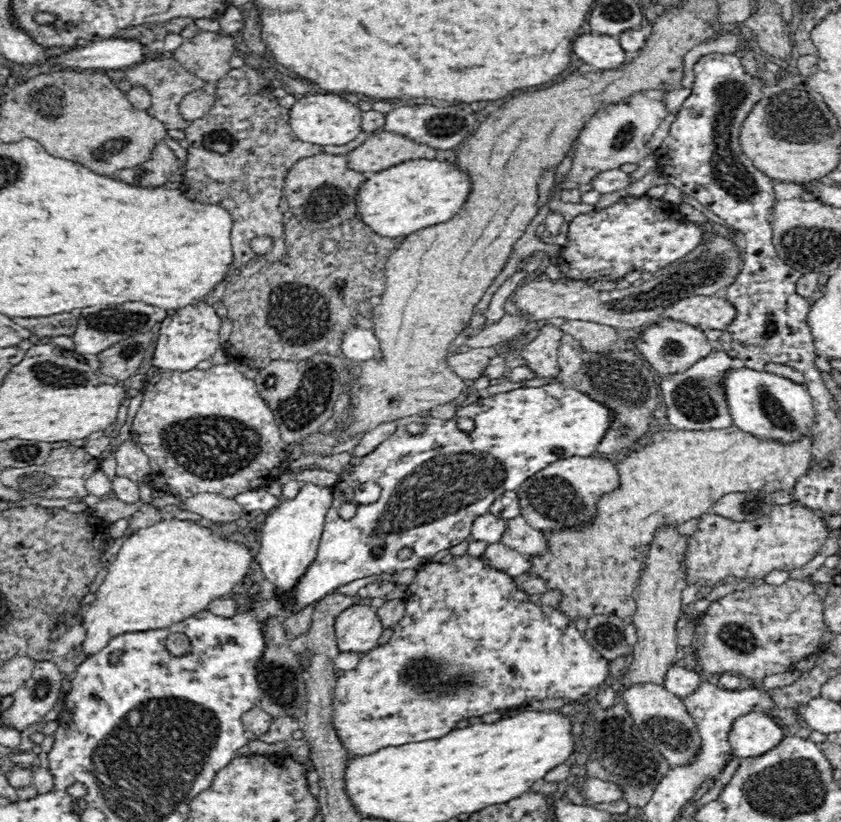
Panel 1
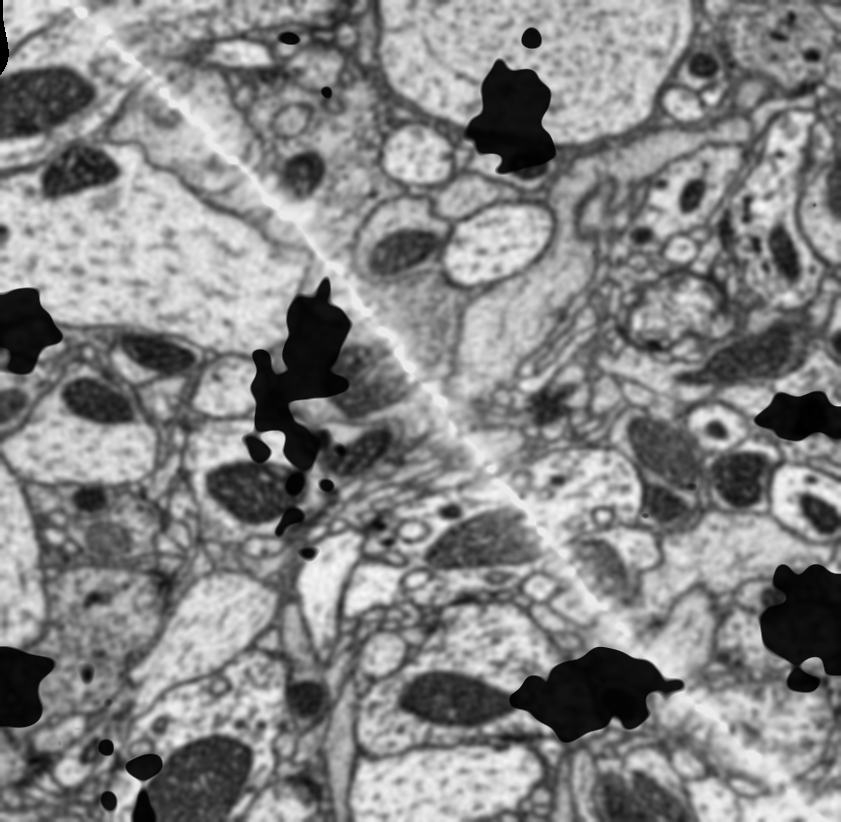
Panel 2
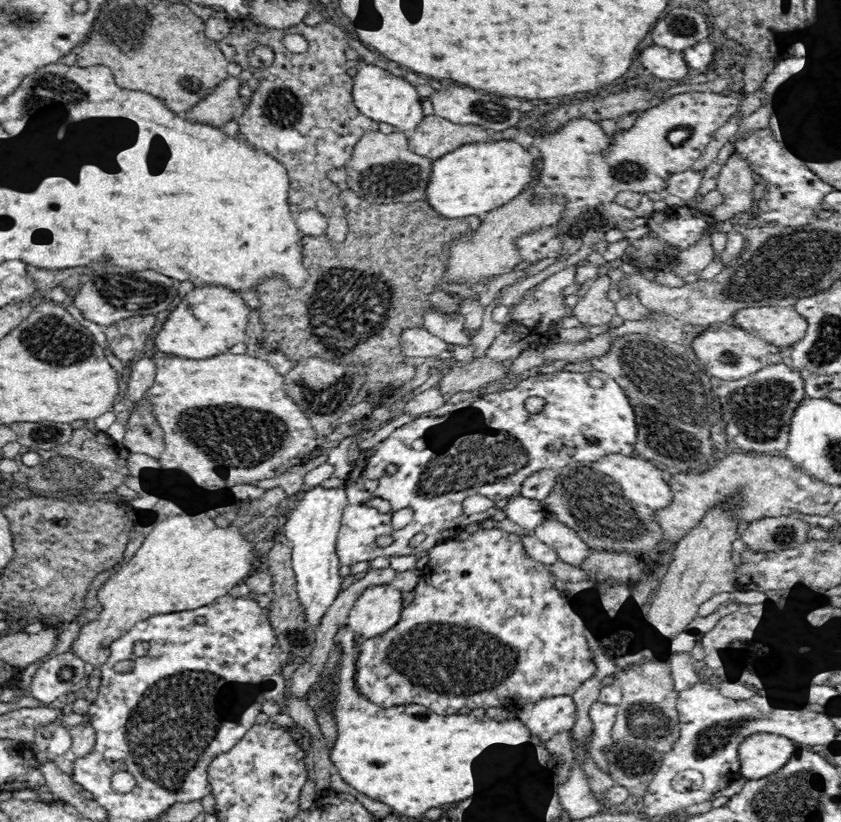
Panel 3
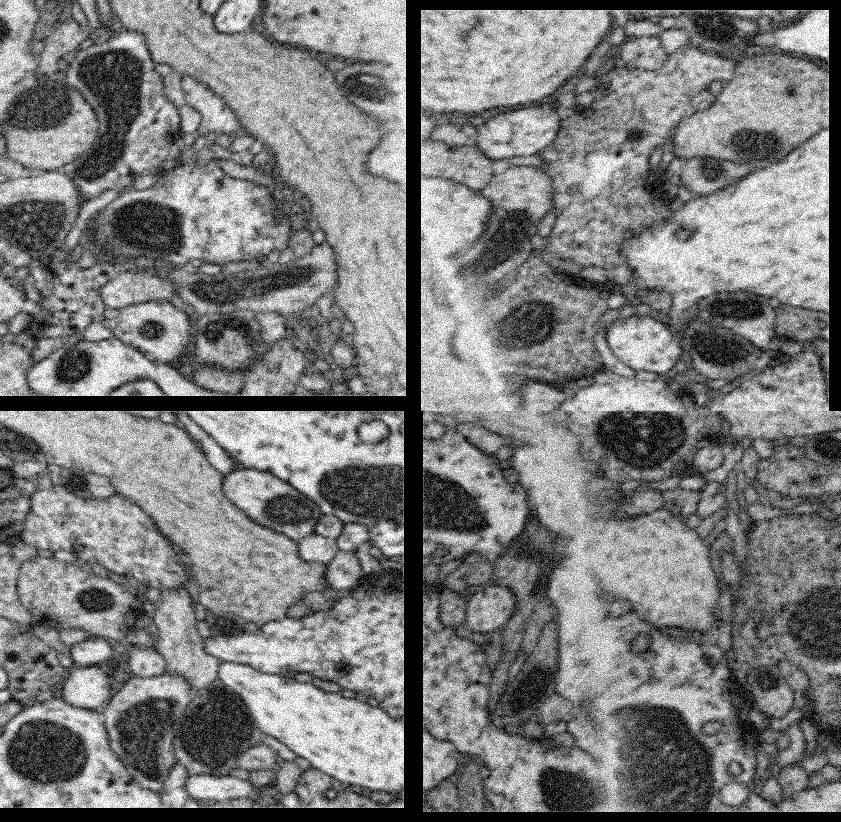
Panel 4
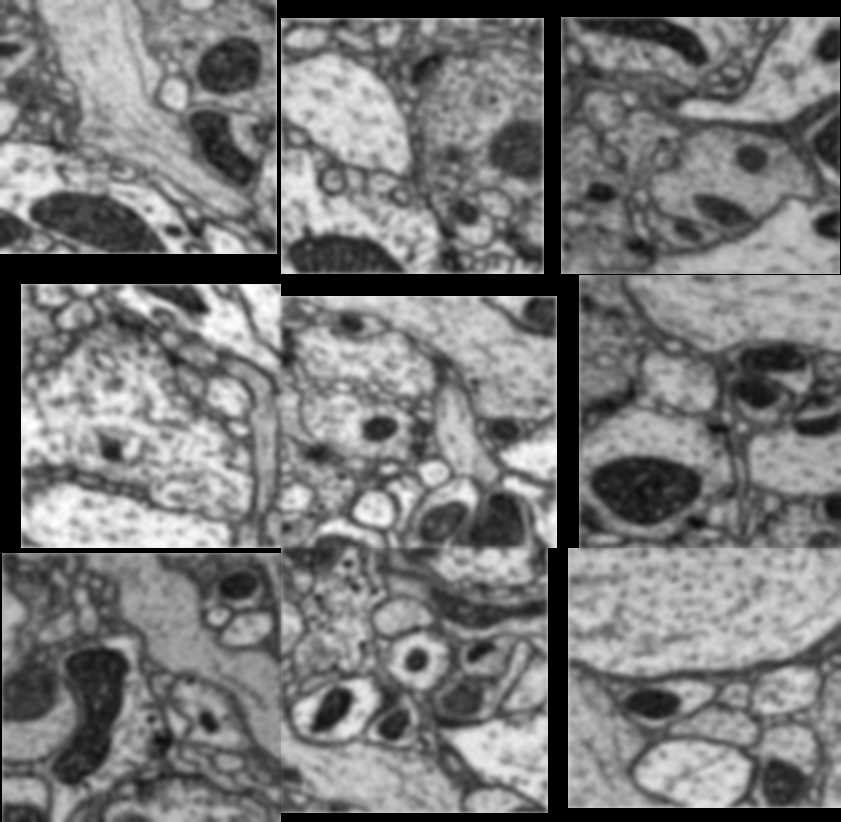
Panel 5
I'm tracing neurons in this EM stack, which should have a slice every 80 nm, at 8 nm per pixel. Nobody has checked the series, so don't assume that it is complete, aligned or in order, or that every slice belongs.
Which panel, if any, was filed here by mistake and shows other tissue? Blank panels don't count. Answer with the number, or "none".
none

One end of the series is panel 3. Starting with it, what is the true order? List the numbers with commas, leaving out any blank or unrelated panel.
3, 2, 1, 5, 4

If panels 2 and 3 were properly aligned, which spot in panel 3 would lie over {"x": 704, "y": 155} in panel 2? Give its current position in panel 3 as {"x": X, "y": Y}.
{"x": 686, "y": 104}

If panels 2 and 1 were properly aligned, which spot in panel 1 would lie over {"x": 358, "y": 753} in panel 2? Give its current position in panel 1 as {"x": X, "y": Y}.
{"x": 344, "y": 740}

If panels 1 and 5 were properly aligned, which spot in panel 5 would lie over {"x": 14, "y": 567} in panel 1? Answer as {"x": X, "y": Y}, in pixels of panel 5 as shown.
{"x": 501, "y": 107}

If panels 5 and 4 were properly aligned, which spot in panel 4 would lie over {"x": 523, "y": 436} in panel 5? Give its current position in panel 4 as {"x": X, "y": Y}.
{"x": 243, "y": 631}

